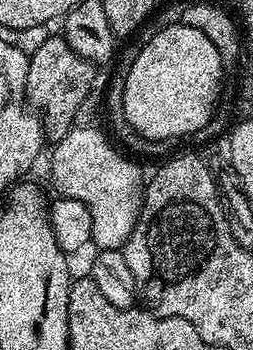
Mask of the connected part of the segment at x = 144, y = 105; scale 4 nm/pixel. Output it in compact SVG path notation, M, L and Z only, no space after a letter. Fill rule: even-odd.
M178 21L172 27L160 26L156 31L156 35L148 43L144 42L142 44L140 52L137 54L137 59L133 62L133 67L129 71L129 77L126 78L124 87L124 116L129 125L143 138L177 141L182 135L195 137L206 123L212 119L217 110L217 104L220 102L220 100L218 101L219 94L223 91L223 81L225 81L223 62L217 53L217 49L213 49L213 41L209 41L209 37L205 37L205 33L200 33L198 29L189 29L189 25L185 25L181 21Z

